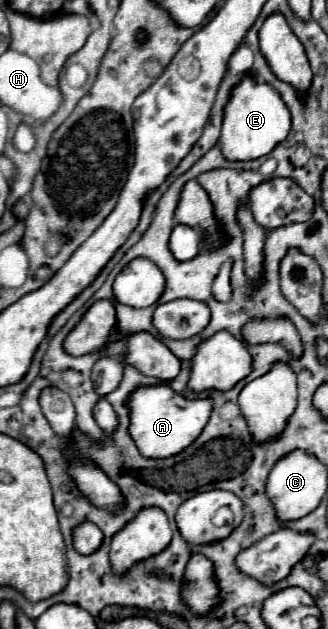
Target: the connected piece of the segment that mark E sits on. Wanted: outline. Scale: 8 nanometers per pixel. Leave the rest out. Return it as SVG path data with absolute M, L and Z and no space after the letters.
M244 77L240 85L232 89L232 97L224 109L224 123L220 135L220 149L228 161L250 161L262 155L268 155L278 143L282 143L290 133L290 111L284 105L282 97L266 83L258 83L252 77Z

